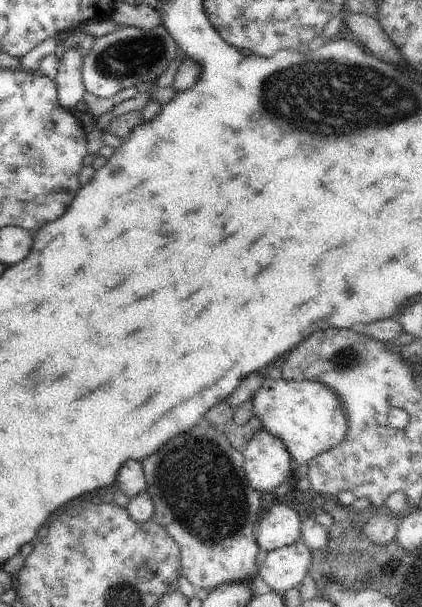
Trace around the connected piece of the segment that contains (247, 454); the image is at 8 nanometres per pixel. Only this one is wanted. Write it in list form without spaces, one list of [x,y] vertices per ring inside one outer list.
[[[263,426],[253,435],[242,453],[249,484],[255,490],[271,492],[285,478],[295,476],[289,449],[281,438]]]

